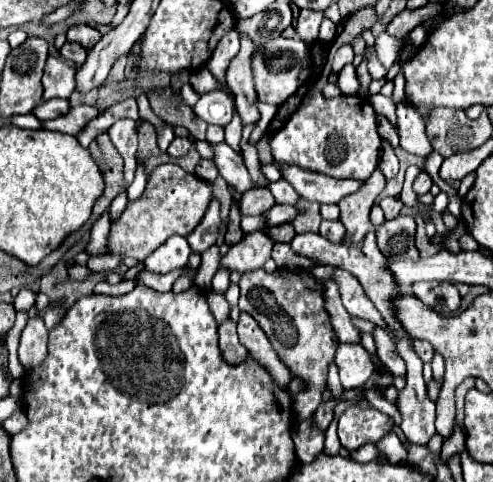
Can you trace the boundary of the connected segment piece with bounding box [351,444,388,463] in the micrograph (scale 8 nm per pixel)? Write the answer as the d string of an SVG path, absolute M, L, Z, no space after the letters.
M366 444L357 450L357 454L351 454L353 460L357 460L360 463L367 463L372 460L388 460L387 457L379 457L381 451L374 444Z

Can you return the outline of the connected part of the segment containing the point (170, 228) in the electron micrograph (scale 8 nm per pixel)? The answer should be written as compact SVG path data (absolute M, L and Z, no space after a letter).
M163 164L151 172L141 200L129 202L125 212L121 214L121 220L111 226L109 250L143 262L173 234L187 236L189 232L193 232L201 218L205 216L209 202L211 202L211 184L199 180L193 174L187 174L177 164Z

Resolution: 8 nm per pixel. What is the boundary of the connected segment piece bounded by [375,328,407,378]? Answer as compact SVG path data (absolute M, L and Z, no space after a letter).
M375 328L375 342L377 342L377 354L381 358L381 362L385 364L385 368L393 374L393 376L407 376L407 368L403 358L399 356L395 342L387 336L387 332L383 332L381 328Z

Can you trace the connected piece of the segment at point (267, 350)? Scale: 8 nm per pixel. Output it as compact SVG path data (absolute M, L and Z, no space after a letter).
M241 312L237 322L237 334L239 334L239 342L253 354L253 358L257 358L273 374L277 384L285 388L291 382L291 374L289 370L285 370L285 366L281 366L281 362L277 362L277 354L273 354L273 348L269 346L265 332L257 326L257 320Z

